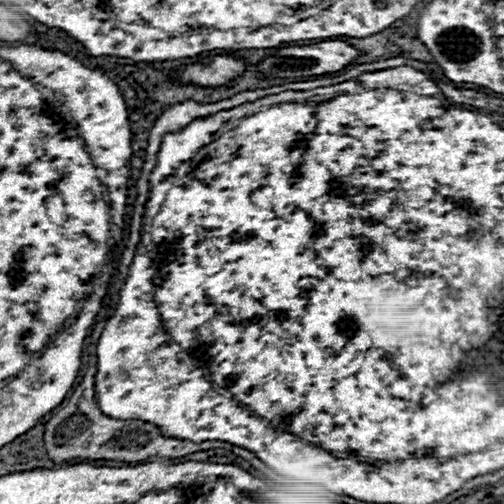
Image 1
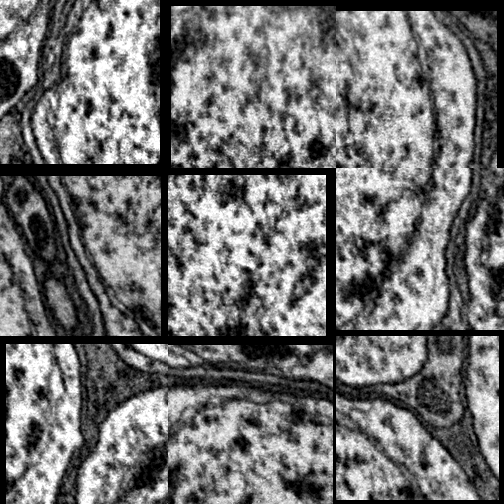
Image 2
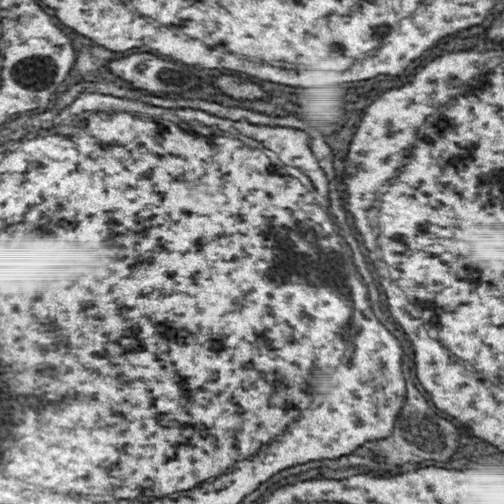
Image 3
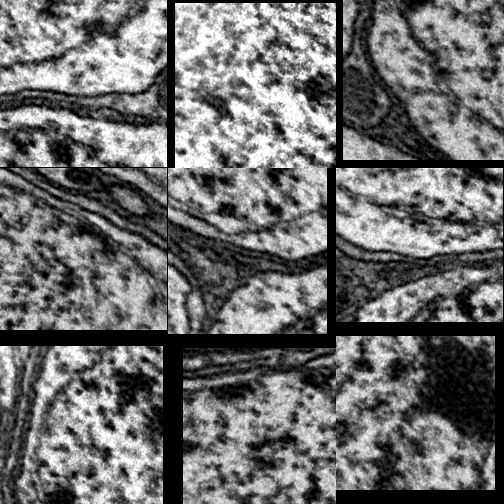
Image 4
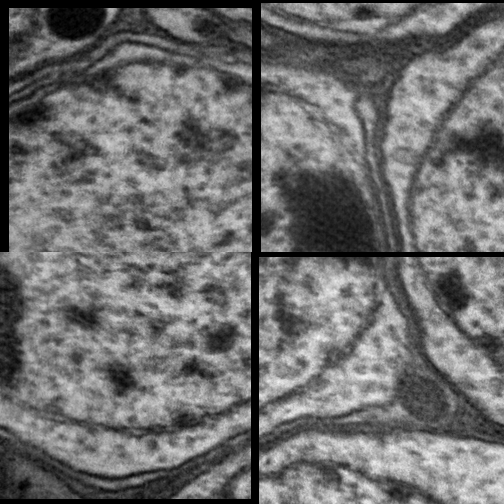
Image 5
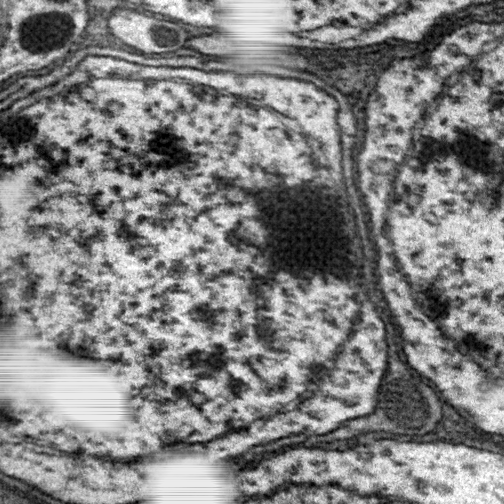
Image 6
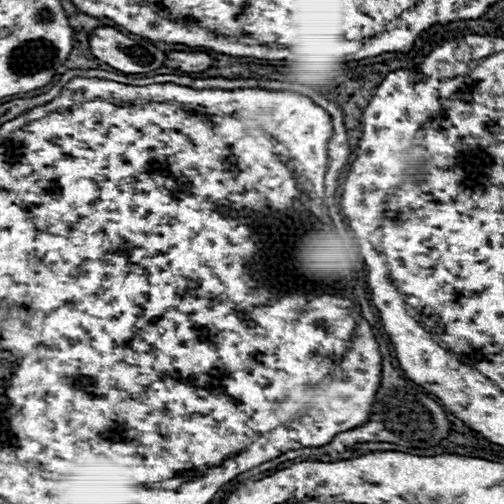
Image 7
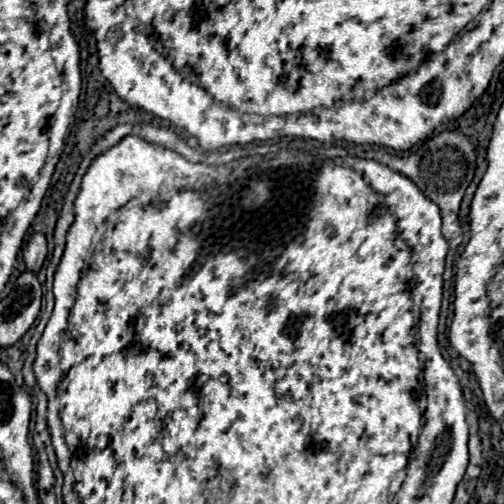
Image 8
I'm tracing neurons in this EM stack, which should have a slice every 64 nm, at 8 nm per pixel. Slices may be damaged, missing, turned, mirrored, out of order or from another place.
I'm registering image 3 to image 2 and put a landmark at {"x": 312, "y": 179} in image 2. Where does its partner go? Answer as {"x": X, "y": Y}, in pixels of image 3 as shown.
{"x": 193, "y": 361}

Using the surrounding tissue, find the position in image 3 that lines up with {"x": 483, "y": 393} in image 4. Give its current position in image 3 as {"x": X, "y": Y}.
{"x": 320, "y": 252}

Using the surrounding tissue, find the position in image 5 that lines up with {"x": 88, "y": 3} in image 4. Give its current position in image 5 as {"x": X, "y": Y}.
{"x": 318, "y": 330}

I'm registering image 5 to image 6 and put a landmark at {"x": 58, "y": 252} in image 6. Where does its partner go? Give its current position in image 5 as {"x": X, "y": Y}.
{"x": 73, "y": 234}

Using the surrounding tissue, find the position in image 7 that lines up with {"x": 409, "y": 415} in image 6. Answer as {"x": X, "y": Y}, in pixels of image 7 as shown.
{"x": 417, "y": 430}

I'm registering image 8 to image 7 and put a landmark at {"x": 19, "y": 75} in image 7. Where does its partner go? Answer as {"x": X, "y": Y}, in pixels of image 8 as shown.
{"x": 13, "y": 421}

